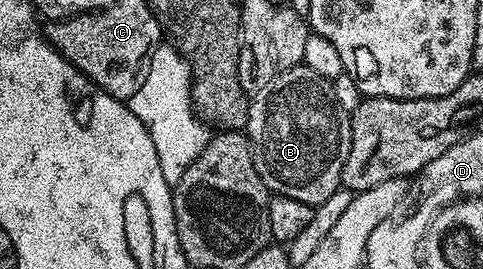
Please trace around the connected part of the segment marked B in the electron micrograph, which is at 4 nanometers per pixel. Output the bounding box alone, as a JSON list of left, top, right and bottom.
[246,63,352,206]

